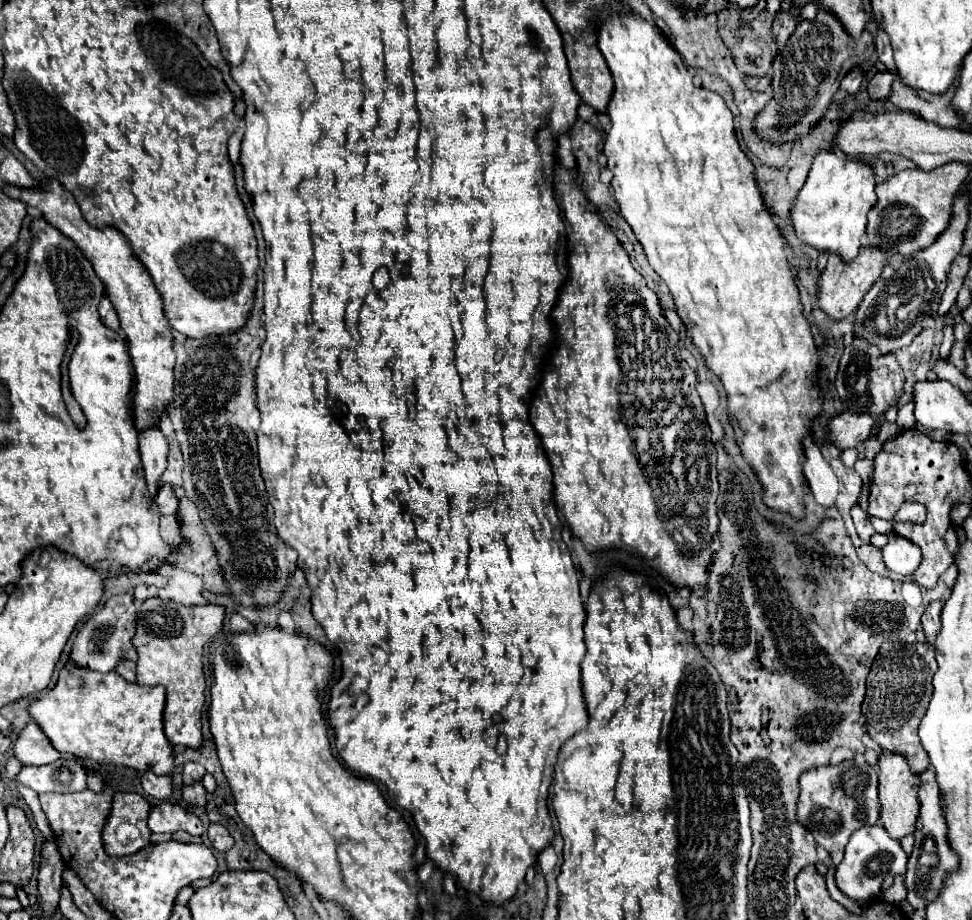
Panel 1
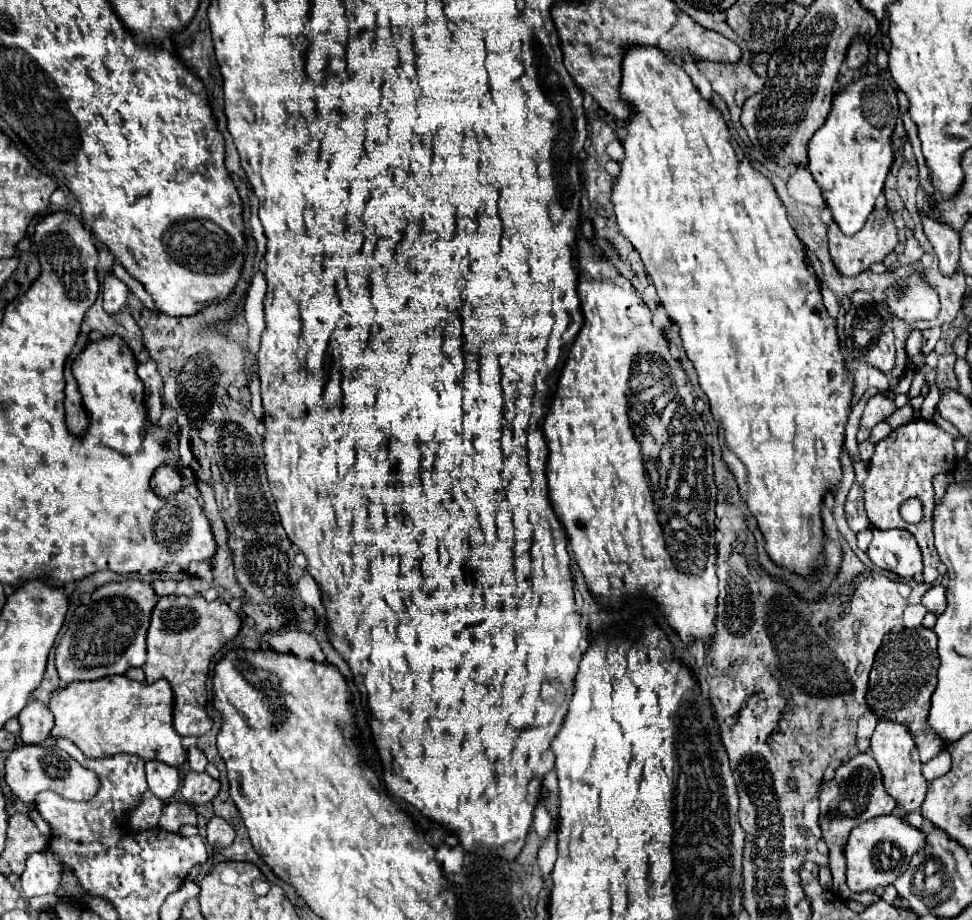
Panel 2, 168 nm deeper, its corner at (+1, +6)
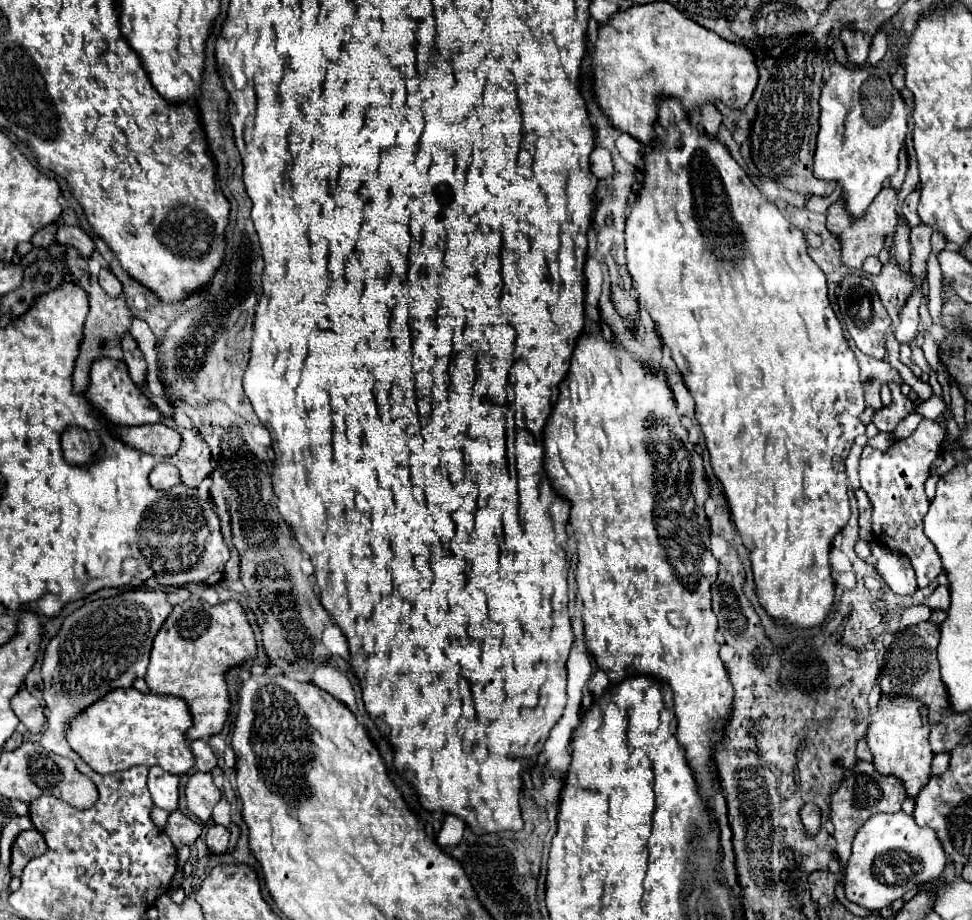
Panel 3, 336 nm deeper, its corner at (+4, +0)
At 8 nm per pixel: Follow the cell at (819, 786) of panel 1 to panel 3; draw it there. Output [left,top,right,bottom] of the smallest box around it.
[831,762,905,864]

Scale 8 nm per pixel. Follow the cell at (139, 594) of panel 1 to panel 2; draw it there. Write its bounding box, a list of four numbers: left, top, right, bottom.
[152,580,176,596]

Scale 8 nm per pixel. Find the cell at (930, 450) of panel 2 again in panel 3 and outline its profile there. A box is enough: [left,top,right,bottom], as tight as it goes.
[859,420,943,588]

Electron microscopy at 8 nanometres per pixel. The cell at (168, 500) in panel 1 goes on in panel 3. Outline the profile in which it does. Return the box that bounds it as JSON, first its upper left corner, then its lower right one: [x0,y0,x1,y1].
[149,462,181,490]

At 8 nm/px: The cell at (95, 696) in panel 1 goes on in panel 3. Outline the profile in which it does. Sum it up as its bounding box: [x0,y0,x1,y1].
[67,688,195,774]

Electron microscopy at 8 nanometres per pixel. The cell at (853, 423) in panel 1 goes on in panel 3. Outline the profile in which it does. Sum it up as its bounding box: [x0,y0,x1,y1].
[873,386,915,434]

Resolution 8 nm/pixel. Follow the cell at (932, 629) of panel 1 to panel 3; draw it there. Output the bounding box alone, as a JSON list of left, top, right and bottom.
[925,586,949,610]

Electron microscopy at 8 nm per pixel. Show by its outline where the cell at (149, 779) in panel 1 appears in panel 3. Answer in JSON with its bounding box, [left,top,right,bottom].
[149,768,179,810]

